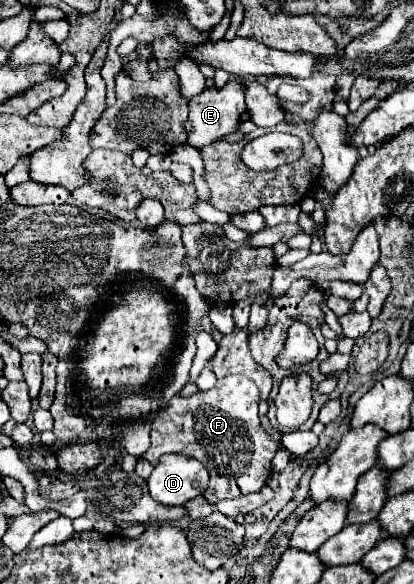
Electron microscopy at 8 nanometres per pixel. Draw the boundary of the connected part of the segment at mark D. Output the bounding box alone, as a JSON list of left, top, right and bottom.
[147,453,209,505]

